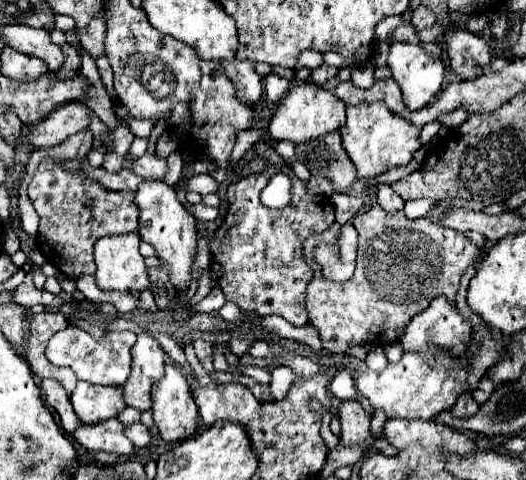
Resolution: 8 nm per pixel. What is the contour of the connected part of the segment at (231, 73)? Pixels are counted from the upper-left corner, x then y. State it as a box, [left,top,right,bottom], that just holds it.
[221,60,263,102]

